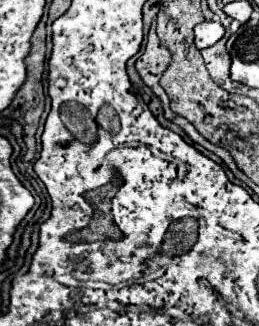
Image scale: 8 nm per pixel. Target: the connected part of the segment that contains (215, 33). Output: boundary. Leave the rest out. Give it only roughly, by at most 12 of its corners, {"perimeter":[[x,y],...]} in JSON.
{"perimeter":[[202,21],[194,27],[198,49],[212,47],[224,37],[220,21]]}

